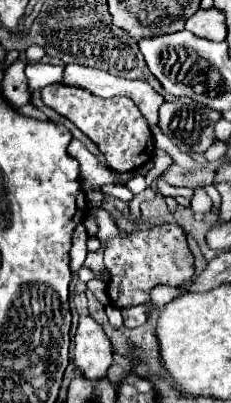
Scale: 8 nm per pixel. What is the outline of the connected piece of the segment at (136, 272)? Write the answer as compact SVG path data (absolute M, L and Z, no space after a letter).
M99 207L93 209L99 223L99 241L105 245L105 267L111 271L111 281L107 293L111 301L121 309L129 305L141 305L149 301L149 293L155 285L183 285L195 273L193 255L185 241L185 231L177 225L151 227L151 231L138 230L125 233L115 231L116 223L111 213Z

